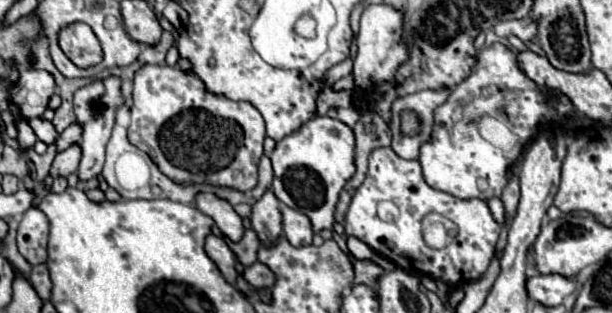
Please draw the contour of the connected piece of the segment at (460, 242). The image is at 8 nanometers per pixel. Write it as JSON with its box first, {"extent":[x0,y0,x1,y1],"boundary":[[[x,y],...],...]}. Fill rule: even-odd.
{"extent":[345,148,501,286],"boundary":[[[377,148],[369,156],[369,170],[365,182],[357,188],[345,216],[345,234],[355,236],[373,248],[379,256],[391,260],[405,272],[429,276],[449,286],[461,286],[479,280],[495,256],[495,244],[501,226],[493,220],[485,200],[459,200],[447,192],[431,188],[417,160],[399,158],[391,148]],[[379,202],[393,202],[399,208],[397,220],[381,220],[377,216]],[[441,214],[457,226],[453,242],[441,250],[433,250],[423,240],[423,218]]]}

